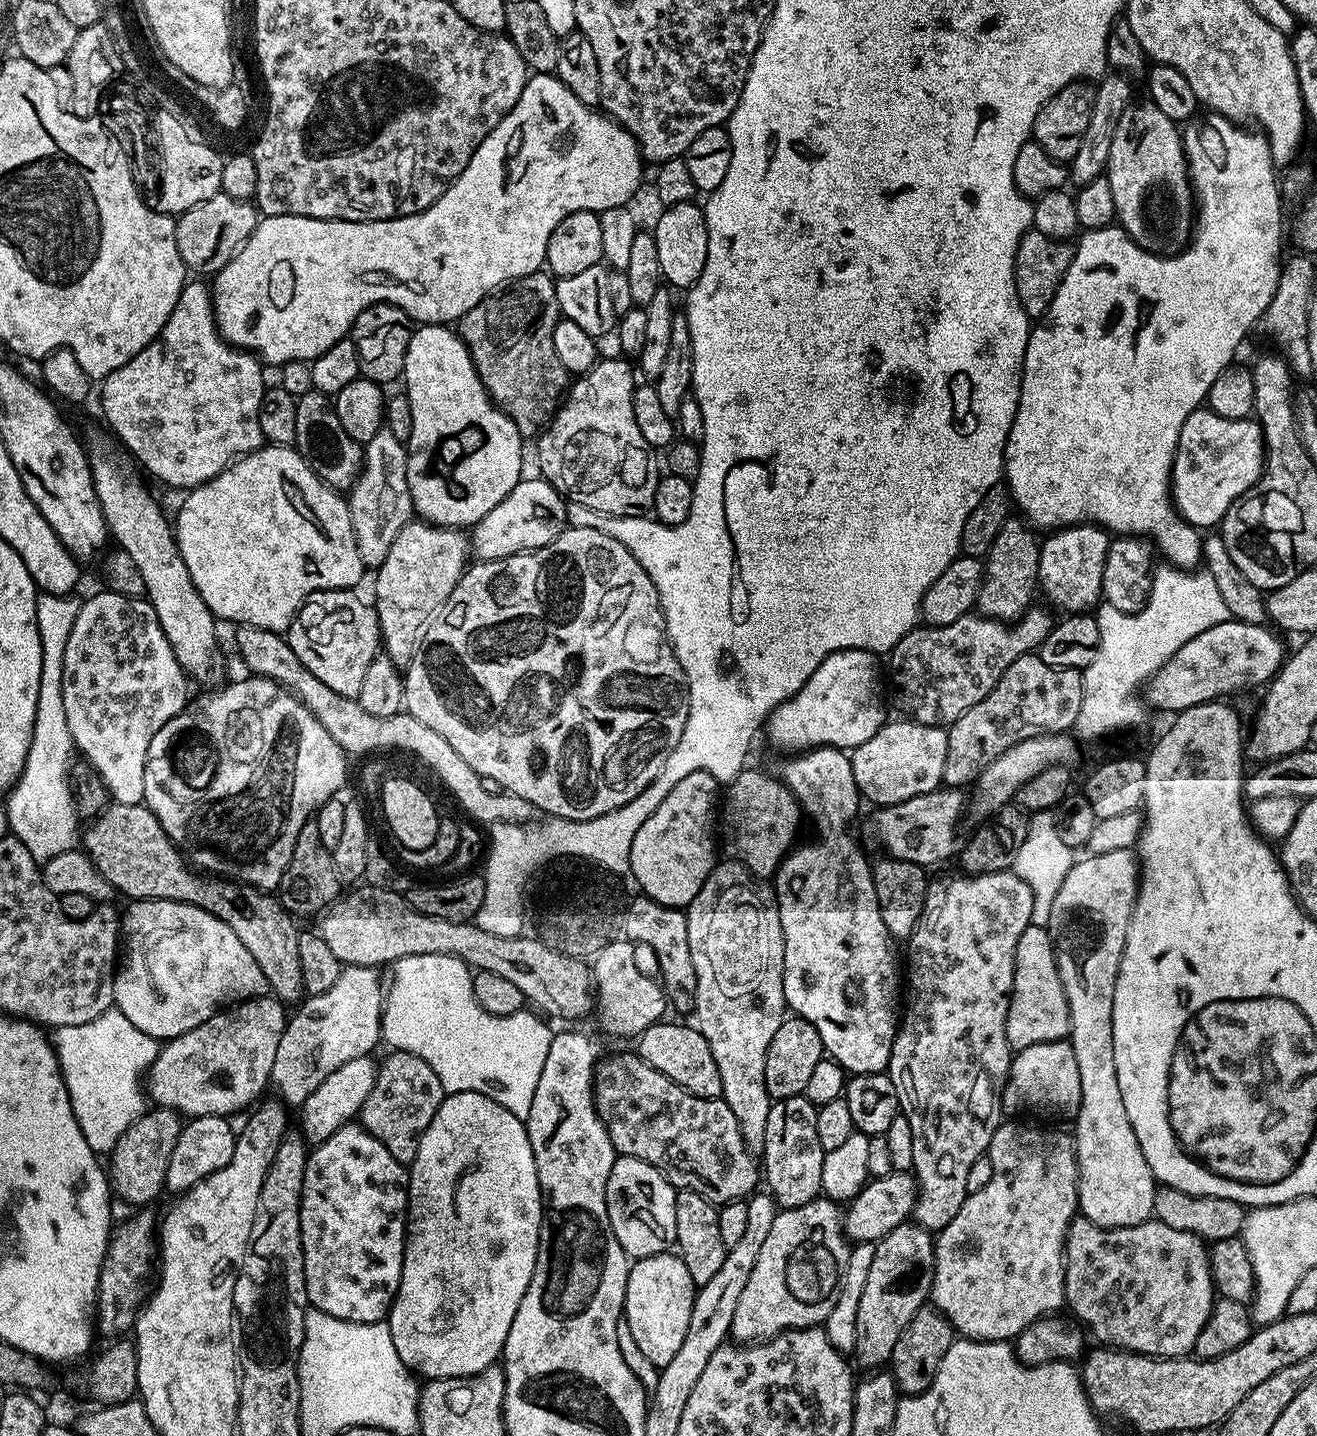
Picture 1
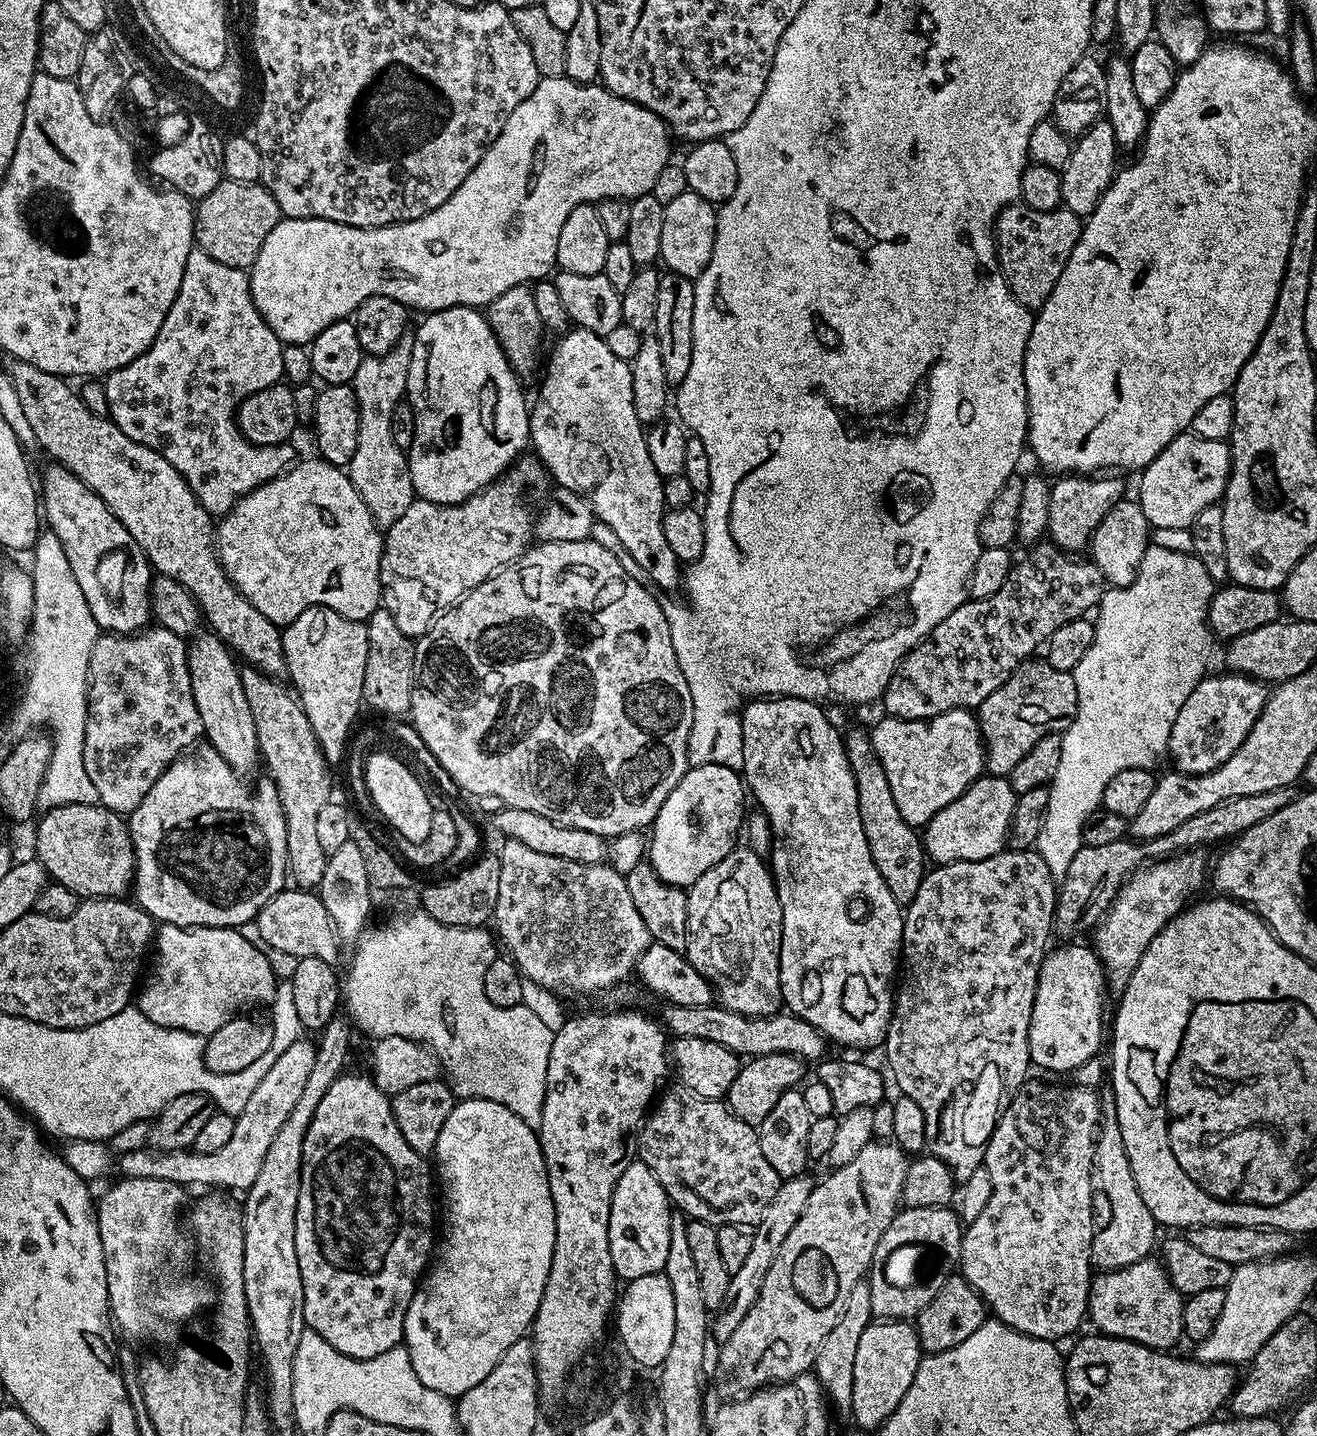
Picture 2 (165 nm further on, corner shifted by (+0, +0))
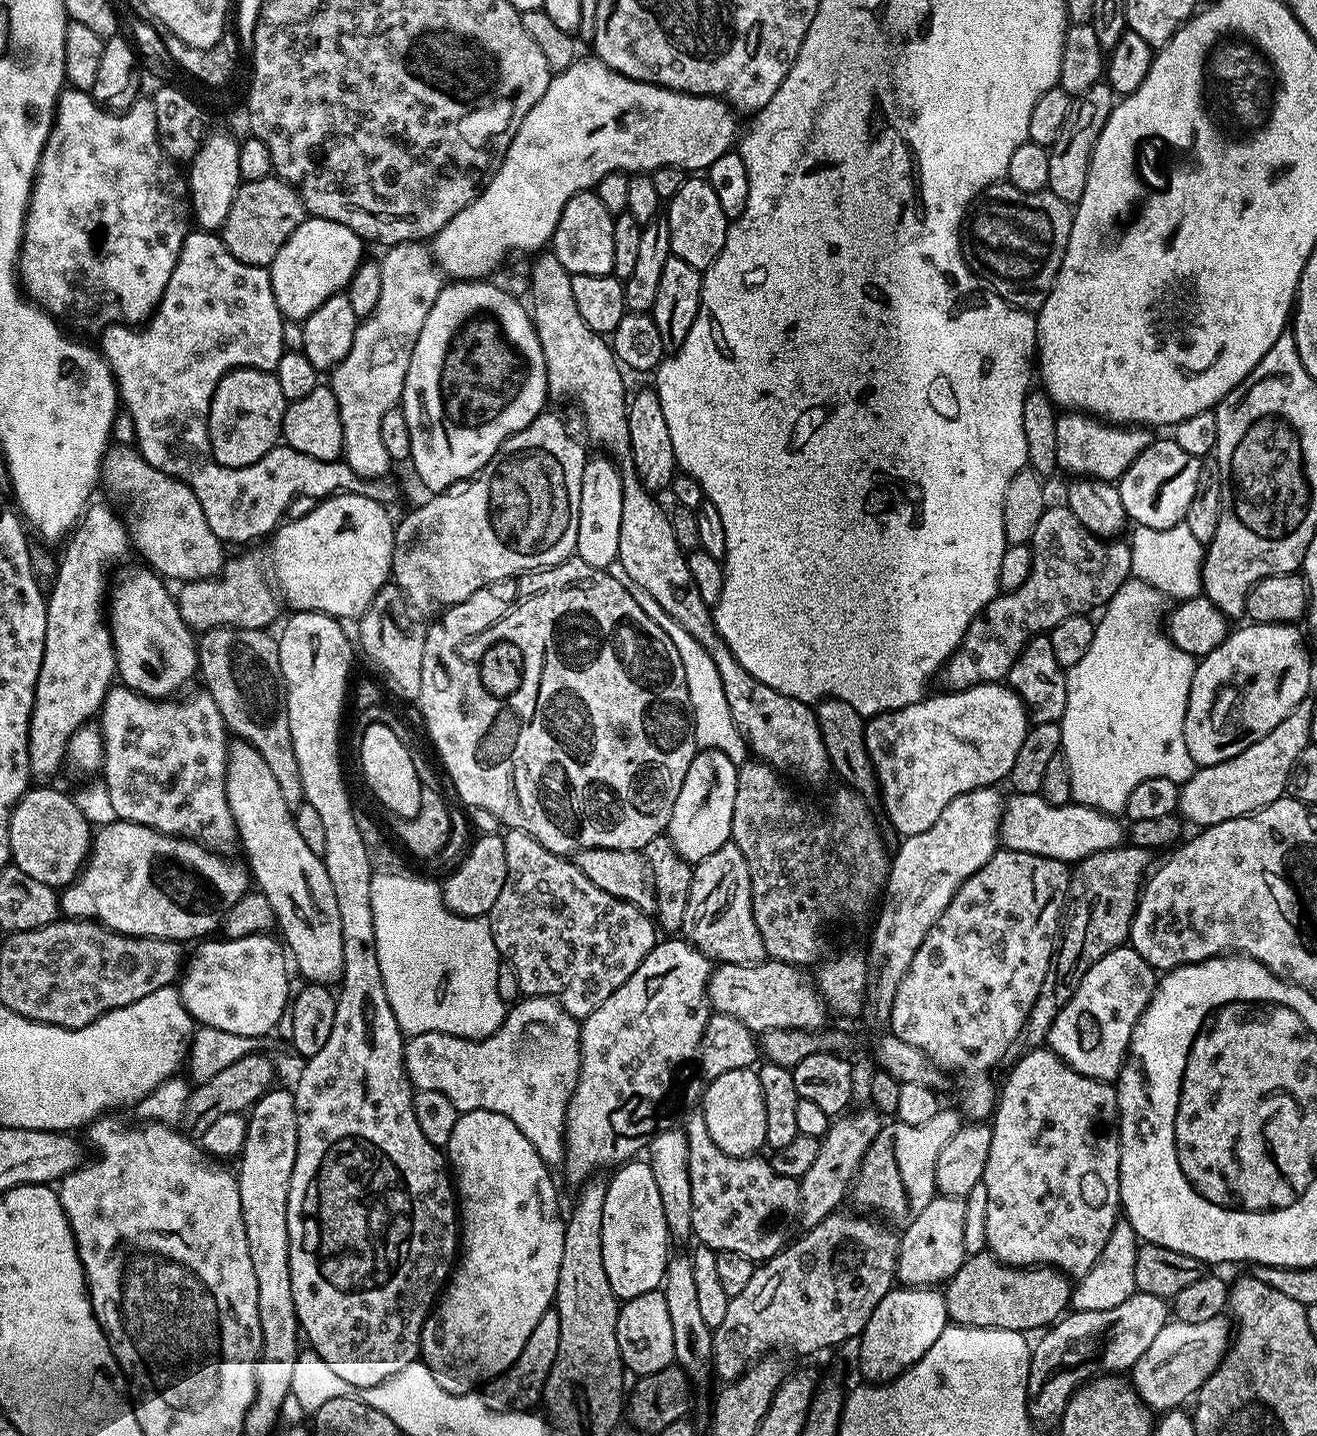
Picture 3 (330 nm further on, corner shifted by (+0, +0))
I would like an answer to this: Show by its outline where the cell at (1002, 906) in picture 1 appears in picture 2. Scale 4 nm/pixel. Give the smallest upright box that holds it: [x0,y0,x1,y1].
[882,850,1058,1182]

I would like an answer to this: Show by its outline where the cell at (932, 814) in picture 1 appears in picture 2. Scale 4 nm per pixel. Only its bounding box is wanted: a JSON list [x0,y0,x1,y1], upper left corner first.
[922,776,1017,865]

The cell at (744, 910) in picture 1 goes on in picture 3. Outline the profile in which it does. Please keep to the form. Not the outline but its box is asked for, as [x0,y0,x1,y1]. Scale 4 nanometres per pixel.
[682,844,765,964]

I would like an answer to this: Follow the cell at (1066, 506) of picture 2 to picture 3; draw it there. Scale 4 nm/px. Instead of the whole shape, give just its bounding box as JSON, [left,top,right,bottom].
[1056,411,1154,481]

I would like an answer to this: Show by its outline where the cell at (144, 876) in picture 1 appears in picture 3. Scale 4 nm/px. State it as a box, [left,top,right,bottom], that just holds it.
[10,786,93,890]

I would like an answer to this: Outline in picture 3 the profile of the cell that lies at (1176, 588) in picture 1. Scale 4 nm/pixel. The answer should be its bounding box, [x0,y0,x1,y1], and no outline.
[1059,578,1198,817]

